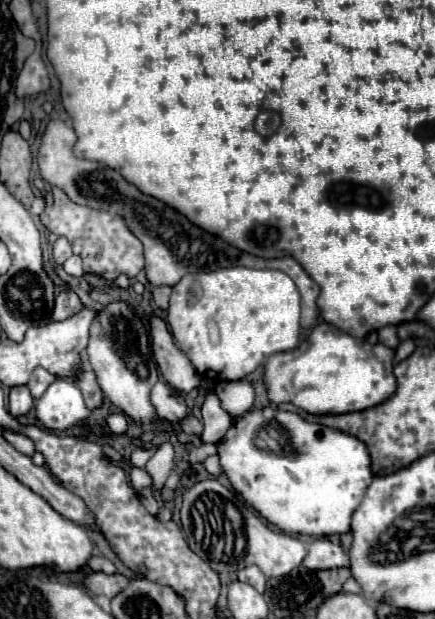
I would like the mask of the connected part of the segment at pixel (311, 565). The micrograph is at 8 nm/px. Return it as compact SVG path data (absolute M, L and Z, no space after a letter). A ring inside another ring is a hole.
M319 537L311 542L309 552L303 558L303 566L309 570L329 570L349 566L349 558L341 546L333 544L328 537Z

